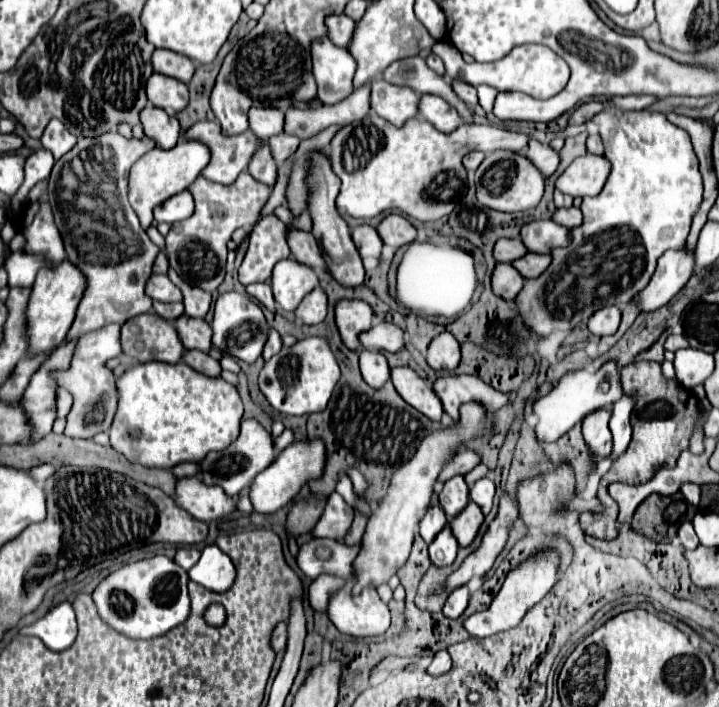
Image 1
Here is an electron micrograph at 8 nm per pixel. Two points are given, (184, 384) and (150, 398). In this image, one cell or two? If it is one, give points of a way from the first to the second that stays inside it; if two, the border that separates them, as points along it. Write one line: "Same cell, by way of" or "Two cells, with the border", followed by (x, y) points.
Same cell, by way of (160, 386)

